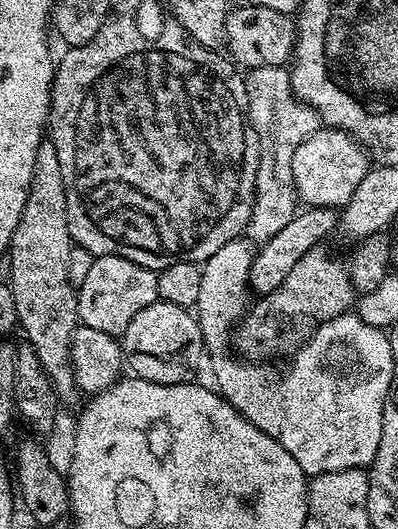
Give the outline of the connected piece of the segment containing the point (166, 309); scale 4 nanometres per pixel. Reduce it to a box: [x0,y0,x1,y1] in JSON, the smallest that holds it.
[119,299,206,385]

